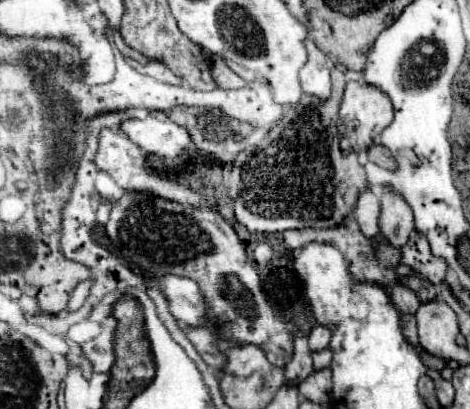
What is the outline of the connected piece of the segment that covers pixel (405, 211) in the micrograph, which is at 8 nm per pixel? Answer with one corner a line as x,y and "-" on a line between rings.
385,188
379,214
379,234
391,242
391,246
405,246
413,232
413,212
409,204

